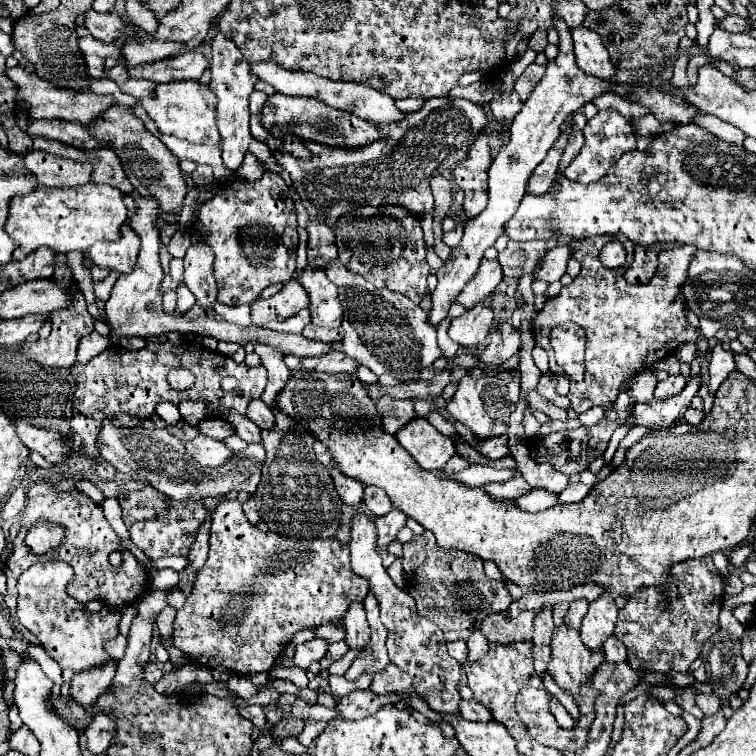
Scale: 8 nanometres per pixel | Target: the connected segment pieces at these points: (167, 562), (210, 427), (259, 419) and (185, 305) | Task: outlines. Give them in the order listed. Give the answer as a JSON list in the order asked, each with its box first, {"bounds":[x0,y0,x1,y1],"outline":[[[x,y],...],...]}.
[{"bounds":[153,557,189,571],"outline":[[[167,557],[167,559],[159,559],[153,563],[155,569],[163,569],[163,567],[169,567],[173,571],[183,571],[189,567],[189,559],[187,557]]]},{"bounds":[199,417,235,439],"outline":[[[211,417],[211,419],[203,419],[201,423],[199,423],[199,429],[201,429],[201,433],[205,433],[205,435],[209,435],[209,437],[215,437],[215,439],[227,439],[229,435],[235,435],[235,427],[229,423],[229,421],[225,421],[225,419],[221,419],[221,417]]]},{"bounds":[247,399,275,427],"outline":[[[253,399],[253,403],[247,409],[247,417],[257,425],[257,427],[273,427],[275,417],[271,409],[263,403],[263,399]]]},{"bounds":[177,289,195,313],"outline":[[[181,289],[181,293],[177,293],[177,297],[179,297],[179,301],[177,301],[177,313],[185,313],[195,303],[195,297],[189,291]]]}]

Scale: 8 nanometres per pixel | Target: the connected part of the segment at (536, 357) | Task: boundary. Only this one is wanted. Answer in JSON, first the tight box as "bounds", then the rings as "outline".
{"bounds":[532,345,549,373],"outline":[[[535,345],[532,351],[532,357],[538,369],[541,369],[543,373],[547,373],[547,369],[549,369],[549,363],[546,351]]]}

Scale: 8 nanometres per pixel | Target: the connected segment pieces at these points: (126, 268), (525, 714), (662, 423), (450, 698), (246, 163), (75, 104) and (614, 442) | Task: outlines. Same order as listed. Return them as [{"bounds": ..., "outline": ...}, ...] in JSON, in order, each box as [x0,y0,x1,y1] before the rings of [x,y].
[{"bounds":[89,195,141,273],"outline":[[[123,195],[123,201],[129,209],[129,217],[121,227],[121,239],[117,243],[99,241],[89,249],[89,257],[95,265],[117,271],[117,273],[131,273],[137,263],[137,253],[141,247],[141,237],[131,229],[131,219],[135,215],[135,201],[131,195]]]},{"bounds":[517,685,595,751],"outline":[[[587,685],[587,691],[583,691],[583,695],[579,695],[577,699],[577,705],[579,705],[579,711],[581,711],[581,719],[577,721],[577,725],[573,729],[563,729],[557,725],[555,717],[551,715],[549,711],[549,695],[547,691],[541,691],[541,689],[527,689],[527,693],[519,693],[517,695],[517,713],[521,717],[521,721],[525,723],[529,735],[541,743],[541,745],[547,745],[547,747],[553,747],[553,749],[559,749],[559,751],[577,751],[583,747],[585,739],[587,739],[587,729],[589,729],[589,723],[595,719],[595,713],[593,713],[593,699],[595,699],[595,689]]]},{"bounds":[633,377,701,429],"outline":[[[693,377],[687,381],[687,387],[671,399],[653,399],[649,403],[637,403],[633,409],[633,425],[657,429],[657,427],[667,427],[673,421],[681,419],[691,399],[695,397],[699,385],[701,385],[701,379]]]},{"bounds":[349,513,461,719],"outline":[[[355,513],[351,523],[351,541],[349,541],[349,551],[351,551],[351,567],[357,575],[361,575],[363,579],[369,581],[371,591],[375,593],[377,601],[379,601],[379,609],[381,609],[381,623],[387,627],[389,637],[387,637],[387,651],[389,651],[389,659],[391,663],[395,663],[397,667],[401,667],[403,671],[407,671],[413,679],[413,689],[417,691],[417,695],[421,695],[427,705],[439,713],[445,719],[451,717],[459,717],[459,681],[461,681],[461,665],[449,657],[447,653],[447,641],[443,637],[443,631],[439,631],[439,627],[421,617],[417,607],[415,607],[415,599],[401,587],[397,587],[387,569],[381,563],[379,553],[375,551],[377,547],[377,527],[375,521],[365,515],[365,513]]]},{"bounds":[235,153,265,181],"outline":[[[247,153],[245,159],[243,159],[243,163],[241,163],[241,167],[239,167],[239,171],[235,171],[235,173],[237,173],[237,177],[241,177],[245,181],[255,181],[255,179],[259,179],[263,175],[263,171],[265,169],[257,163],[255,155]]]},{"bounds":[7,67,115,125],"outline":[[[13,67],[7,69],[7,75],[15,81],[15,85],[19,87],[19,101],[25,103],[25,107],[31,111],[31,115],[35,119],[63,119],[63,121],[77,121],[81,125],[89,125],[101,111],[105,111],[107,107],[111,107],[115,101],[111,95],[95,95],[91,91],[87,93],[79,93],[79,95],[71,95],[65,89],[55,87],[53,83],[45,83],[43,79],[39,79],[35,73],[27,73],[21,67]]]},{"bounds":[603,425,631,463],"outline":[[[623,425],[623,427],[619,427],[619,429],[613,433],[613,437],[611,437],[611,441],[609,441],[609,445],[607,445],[605,453],[603,453],[605,463],[611,463],[611,459],[613,459],[615,451],[617,451],[617,447],[619,447],[619,443],[621,443],[621,439],[627,435],[627,431],[629,431],[629,429],[631,429],[631,425],[629,425],[629,427],[627,427],[627,425]]]}]

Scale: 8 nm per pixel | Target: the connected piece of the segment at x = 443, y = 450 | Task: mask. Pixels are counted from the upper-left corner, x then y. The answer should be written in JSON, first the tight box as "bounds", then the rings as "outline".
{"bounds":[395,417,455,469],"outline":[[[415,417],[395,433],[399,445],[411,453],[421,469],[443,469],[455,453],[455,443],[439,433],[425,417]]]}

